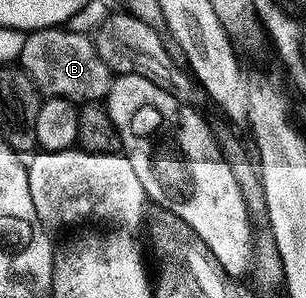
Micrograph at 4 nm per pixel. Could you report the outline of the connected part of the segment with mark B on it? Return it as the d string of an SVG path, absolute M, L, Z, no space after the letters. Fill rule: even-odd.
M63 27L26 35L18 64L44 98L69 100L71 104L83 106L107 101L112 89L113 72L99 57L95 43L87 36L74 34Z

